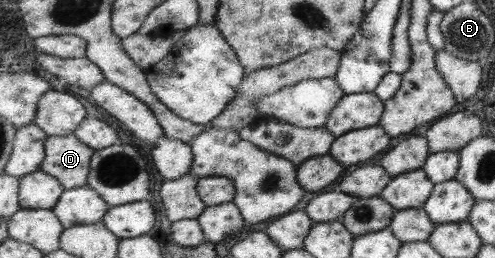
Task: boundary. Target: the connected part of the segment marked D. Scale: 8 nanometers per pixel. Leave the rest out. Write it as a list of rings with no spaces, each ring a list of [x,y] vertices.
[[[76,135],[50,136],[41,170],[56,176],[67,189],[86,186],[91,174],[91,159],[96,149]]]

